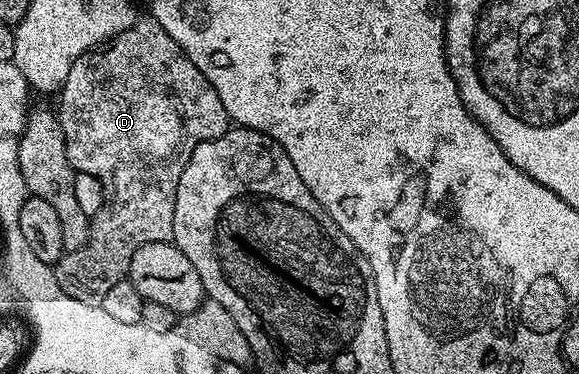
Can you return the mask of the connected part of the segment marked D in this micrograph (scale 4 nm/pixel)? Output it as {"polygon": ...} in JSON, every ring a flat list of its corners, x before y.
{"polygon":[[150,17,136,18,135,24,129,29,117,33,106,43,94,47,92,51,86,51,81,57,77,57,77,61,73,61,73,69,69,69,69,77,65,77,65,85,63,90,58,92,57,99,59,99,59,107,57,106,59,124,65,133,65,149,71,166,76,171,93,173,93,177,97,177,97,181,101,181,101,185,105,189,105,201,98,213,91,216,91,228,85,245,81,245,81,249,76,251,66,252,60,257,59,262,54,264,55,276,61,289,65,289,65,293,69,293,69,297,82,303,94,304,96,301,103,300,105,293,109,293,109,289,113,289,113,285,117,285,117,281,128,278,133,253,137,253,137,249,141,249,141,245,172,242,173,209,175,208,175,194,177,193,177,185,181,181,181,173,185,169,193,149,197,149,199,143,206,143,210,139,219,139,225,135,229,130,229,120,225,113,225,105,221,105,221,97,217,97,217,89,213,89,213,85,209,85,205,73,201,73,201,69,197,69,197,65,193,65,193,61,189,61,189,57,183,52,181,45,177,45,177,41,173,41,173,37,169,37,169,33,165,33,165,29,161,29,159,22]]}

